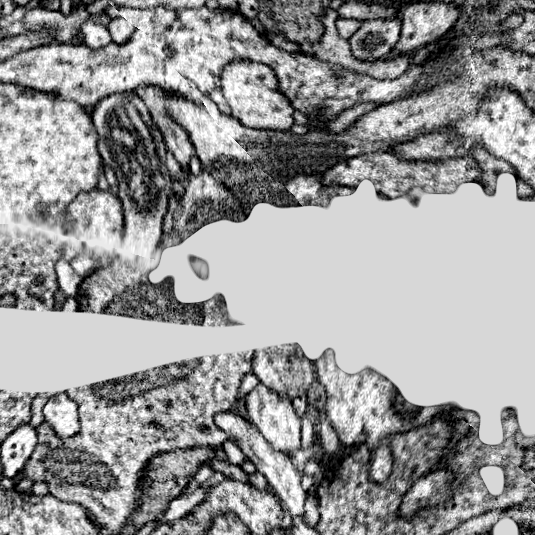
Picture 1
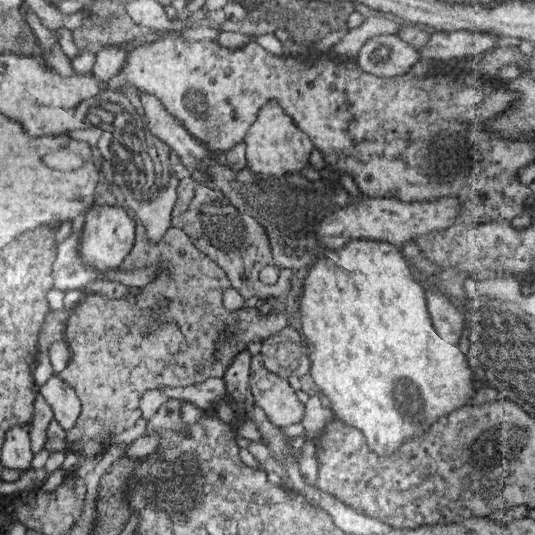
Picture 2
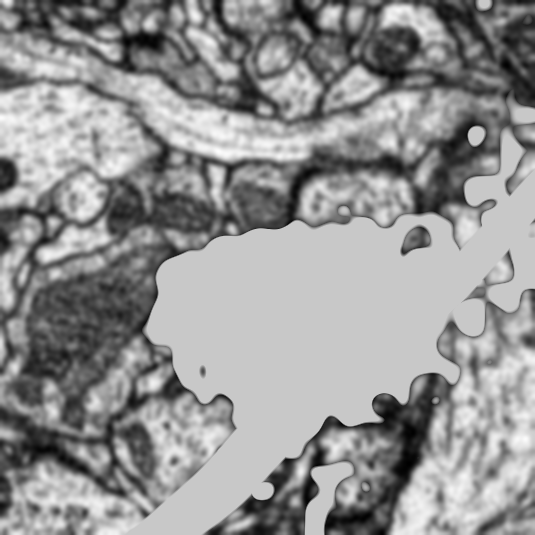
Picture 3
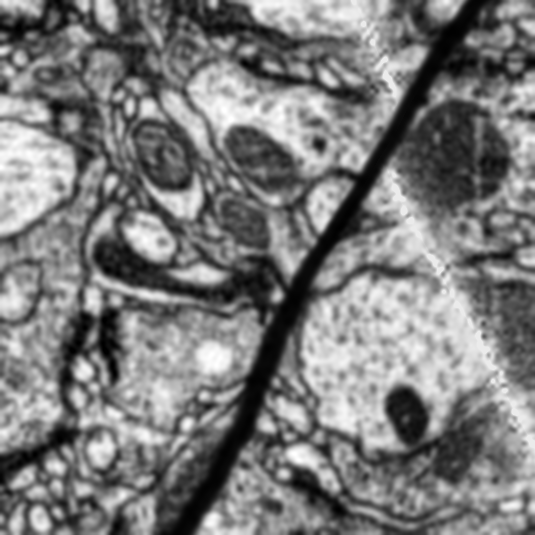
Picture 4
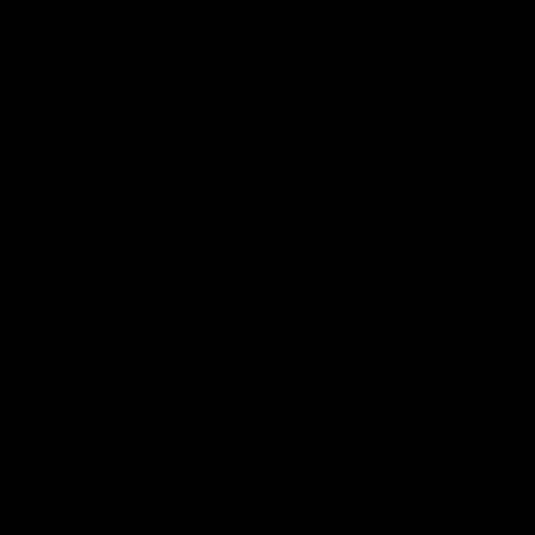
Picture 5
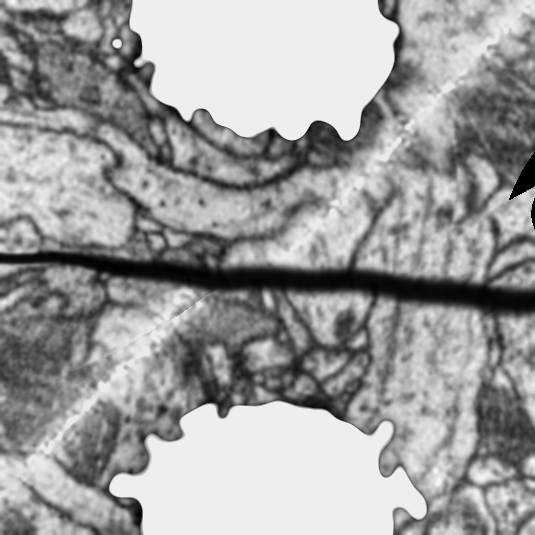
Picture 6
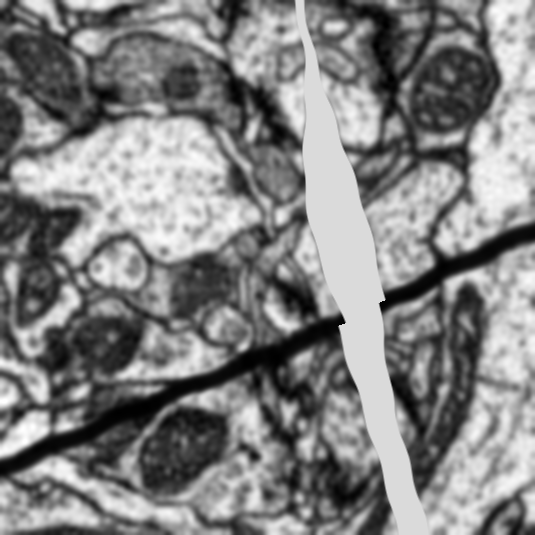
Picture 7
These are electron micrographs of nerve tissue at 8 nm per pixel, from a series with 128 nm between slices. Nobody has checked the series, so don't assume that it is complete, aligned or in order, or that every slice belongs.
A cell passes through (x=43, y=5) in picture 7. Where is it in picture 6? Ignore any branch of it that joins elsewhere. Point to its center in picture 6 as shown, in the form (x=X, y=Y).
(x=2, y=38)

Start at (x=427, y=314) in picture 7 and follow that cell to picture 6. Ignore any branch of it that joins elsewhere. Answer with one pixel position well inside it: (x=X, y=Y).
(x=323, y=365)

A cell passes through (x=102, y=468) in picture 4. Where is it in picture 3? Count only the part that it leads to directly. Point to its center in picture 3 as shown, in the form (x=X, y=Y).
(x=26, y=232)

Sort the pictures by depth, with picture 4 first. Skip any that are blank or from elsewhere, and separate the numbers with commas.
4, 2, 1, 3, 6, 7

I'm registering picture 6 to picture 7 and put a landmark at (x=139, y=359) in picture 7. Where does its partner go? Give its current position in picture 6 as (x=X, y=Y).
(x=24, y=306)

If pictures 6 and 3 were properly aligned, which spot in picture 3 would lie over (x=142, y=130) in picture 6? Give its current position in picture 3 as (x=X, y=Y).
(x=208, y=86)

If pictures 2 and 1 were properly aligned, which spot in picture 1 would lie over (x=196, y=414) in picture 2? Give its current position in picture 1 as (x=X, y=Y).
(x=209, y=445)

